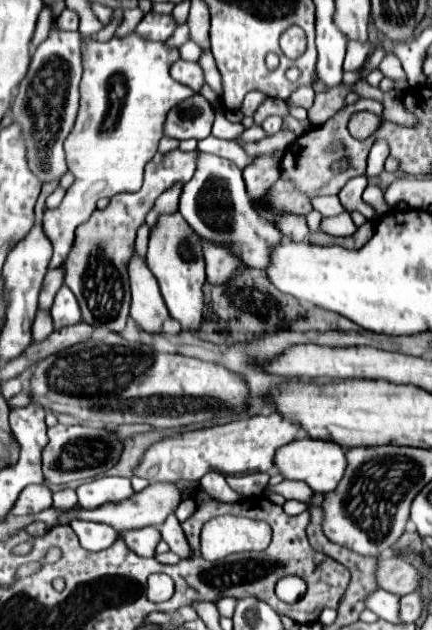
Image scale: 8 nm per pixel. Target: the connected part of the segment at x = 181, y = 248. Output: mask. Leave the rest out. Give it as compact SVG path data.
M180 213L158 217L158 225L150 233L146 265L158 279L166 307L170 315L180 321L182 331L198 331L204 323L204 259L198 235L188 227Z

